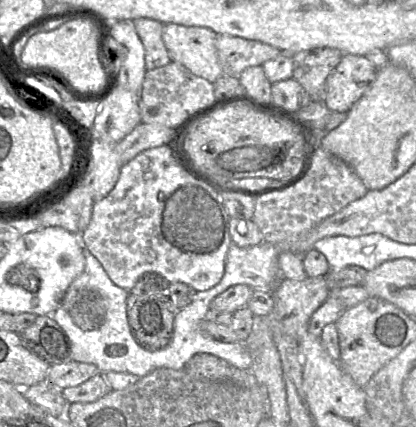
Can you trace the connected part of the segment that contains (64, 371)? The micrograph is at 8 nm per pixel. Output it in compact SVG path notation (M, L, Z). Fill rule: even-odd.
M72 360L66 363L50 365L46 381L61 390L78 386L99 373L101 371L94 364Z

